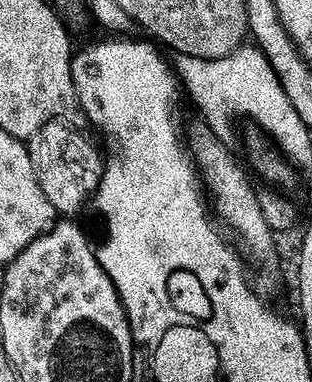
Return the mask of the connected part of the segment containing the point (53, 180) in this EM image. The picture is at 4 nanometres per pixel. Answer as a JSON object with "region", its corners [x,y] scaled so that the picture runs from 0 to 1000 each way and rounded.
{"region":[[[192,309],[151,314],[83,374],[109,435],[109,466],[122,466],[122,487],[135,487],[135,508],[147,508],[170,558],[244,560],[231,555],[250,552],[282,503],[304,505],[324,479],[321,408],[250,338],[205,322],[218,319]]]}

